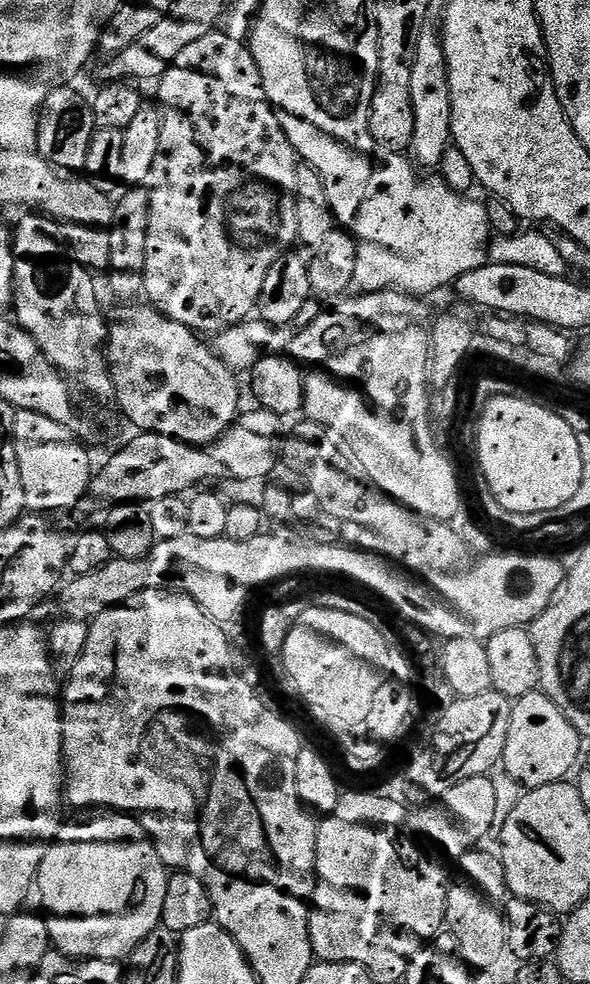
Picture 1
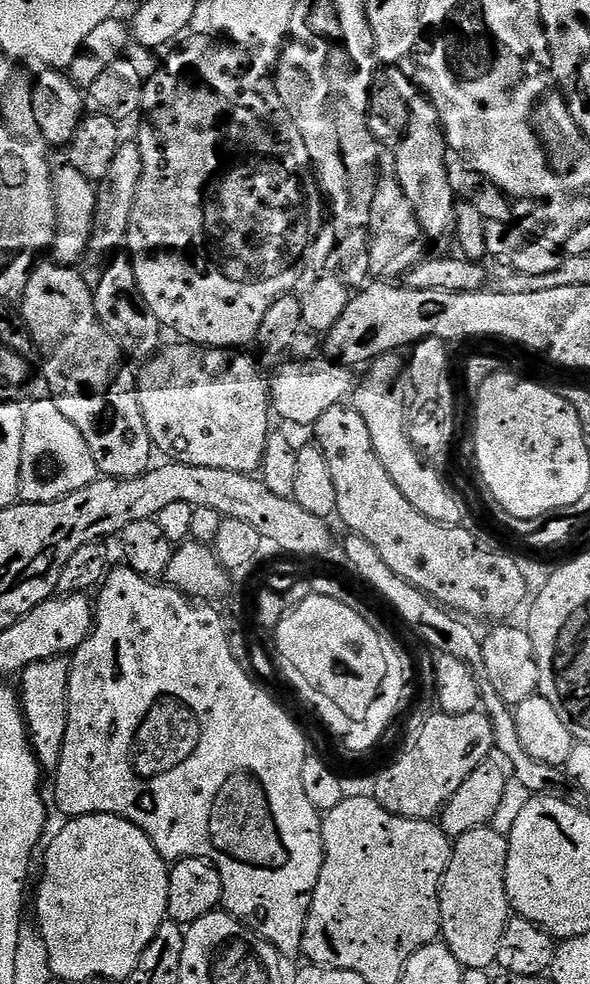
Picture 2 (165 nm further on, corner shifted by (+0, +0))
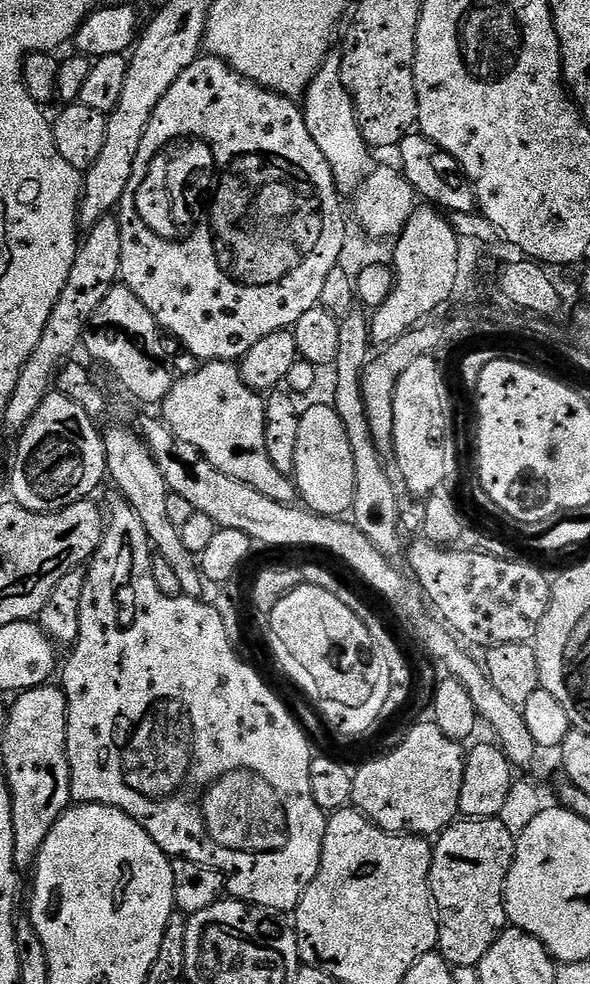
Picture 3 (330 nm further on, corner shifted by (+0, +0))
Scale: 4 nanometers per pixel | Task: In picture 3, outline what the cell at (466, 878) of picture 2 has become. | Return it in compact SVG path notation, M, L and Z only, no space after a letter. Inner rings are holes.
M460 818L435 837L428 887L432 890L432 903L438 913L440 925L438 951L453 968L479 966L482 958L486 958L486 950L494 946L494 942L504 931L504 881L508 879L508 871L512 868L515 853L516 837L510 830L506 830L506 826L502 826L498 818Z

